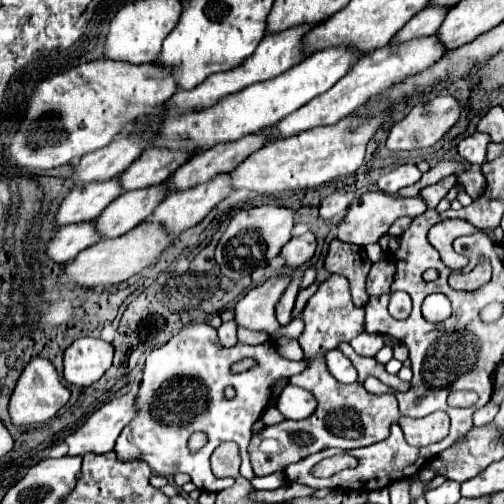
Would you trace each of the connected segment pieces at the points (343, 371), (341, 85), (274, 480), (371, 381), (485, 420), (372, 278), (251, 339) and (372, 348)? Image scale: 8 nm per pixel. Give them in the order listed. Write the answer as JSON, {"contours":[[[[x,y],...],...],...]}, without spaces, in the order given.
{"contours":[[[[329,350],[329,372],[343,384],[353,384],[357,380],[357,370],[351,360],[339,350]]],[[[437,34],[413,38],[409,42],[389,42],[387,46],[383,46],[379,50],[373,50],[371,54],[361,56],[359,62],[351,68],[351,72],[345,78],[341,78],[331,90],[313,98],[311,102],[307,102],[303,108],[289,114],[287,118],[283,118],[273,128],[281,138],[287,138],[287,136],[295,136],[295,134],[299,134],[303,130],[309,130],[309,128],[315,128],[315,126],[335,124],[341,118],[345,118],[347,114],[359,110],[367,100],[383,94],[387,88],[403,82],[409,76],[419,74],[421,70],[431,68],[435,62],[439,62],[443,58],[445,52],[447,52],[447,48],[443,46],[443,42],[439,40]]],[[[275,472],[275,474],[271,474],[271,476],[253,478],[253,480],[251,480],[251,486],[253,486],[255,490],[275,490],[275,488],[279,488],[279,486],[283,484],[283,480],[285,480],[283,472]]],[[[373,376],[368,377],[363,385],[367,391],[373,394],[383,394],[384,392],[389,392],[391,390]]],[[[487,402],[483,408],[475,410],[475,414],[473,414],[473,424],[475,424],[475,426],[487,426],[487,424],[491,424],[493,418],[495,418],[495,414],[497,414],[497,410],[499,410],[497,404]]],[[[389,258],[375,262],[367,274],[367,294],[369,296],[389,294],[393,276],[395,276],[395,264]]],[[[239,328],[237,338],[239,338],[239,342],[243,342],[243,344],[261,344],[261,342],[267,342],[267,340],[269,340],[269,334],[267,334],[267,332],[251,332],[251,330]]],[[[363,332],[363,334],[359,334],[357,338],[353,338],[349,344],[351,344],[353,350],[355,350],[357,354],[361,354],[361,356],[375,356],[375,354],[383,348],[383,336]]]]}

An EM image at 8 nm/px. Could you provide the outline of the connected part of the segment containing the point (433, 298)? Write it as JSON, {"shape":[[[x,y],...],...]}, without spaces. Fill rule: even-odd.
{"shape":[[[431,294],[423,302],[423,318],[429,322],[443,322],[451,316],[451,302],[443,294]]]}

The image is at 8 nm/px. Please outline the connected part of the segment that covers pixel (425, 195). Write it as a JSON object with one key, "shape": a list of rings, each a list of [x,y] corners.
{"shape":[[[447,176],[447,178],[443,178],[441,182],[437,182],[437,184],[429,186],[429,188],[423,188],[423,190],[419,192],[419,196],[425,200],[427,208],[435,208],[435,206],[441,202],[441,198],[443,198],[455,184],[457,184],[457,178],[455,178],[455,176]]]}

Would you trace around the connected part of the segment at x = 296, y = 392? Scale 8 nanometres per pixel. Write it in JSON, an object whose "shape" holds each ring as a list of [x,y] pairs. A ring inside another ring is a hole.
{"shape":[[[287,384],[283,394],[277,398],[275,406],[289,420],[303,420],[303,418],[309,418],[315,412],[317,400],[311,392],[297,388],[293,384]]]}

